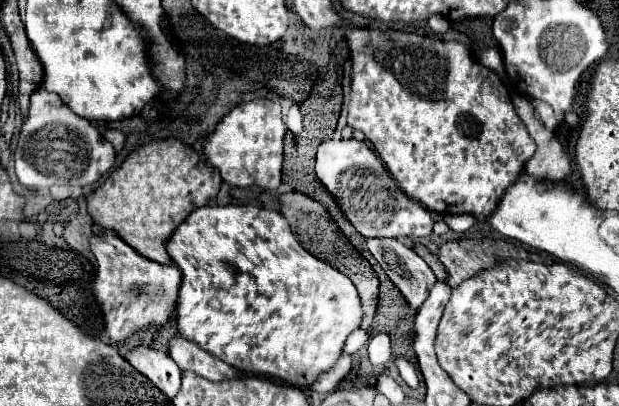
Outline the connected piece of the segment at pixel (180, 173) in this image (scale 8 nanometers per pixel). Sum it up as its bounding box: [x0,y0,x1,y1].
[86,138,220,264]

